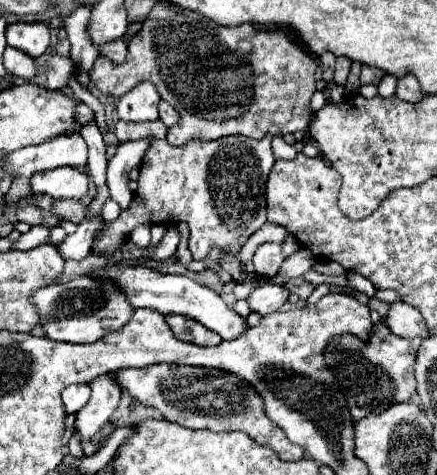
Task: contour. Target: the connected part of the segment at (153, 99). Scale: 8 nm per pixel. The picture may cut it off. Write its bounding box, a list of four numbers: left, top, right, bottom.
[118,82,160,122]

